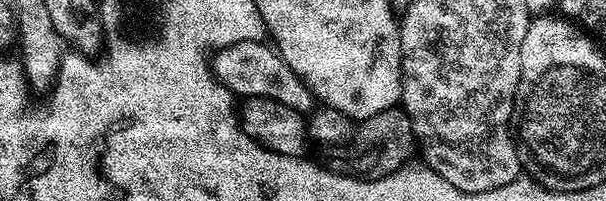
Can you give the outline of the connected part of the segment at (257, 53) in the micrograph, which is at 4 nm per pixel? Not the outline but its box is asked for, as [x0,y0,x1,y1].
[213,40,316,114]

